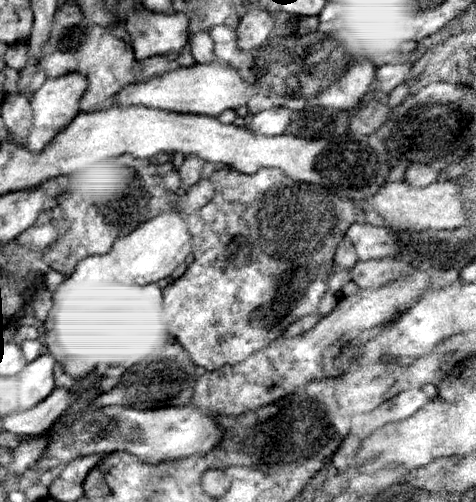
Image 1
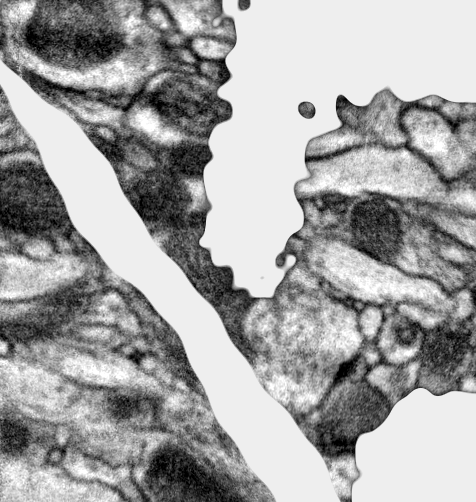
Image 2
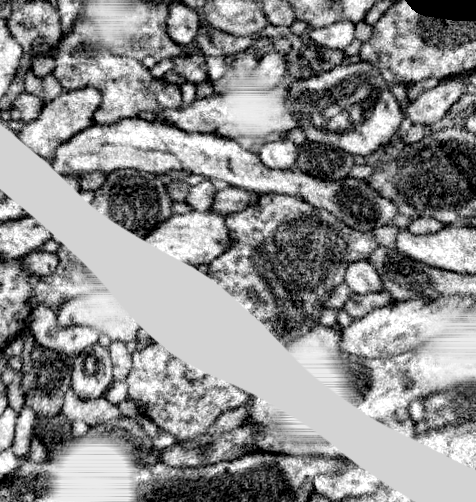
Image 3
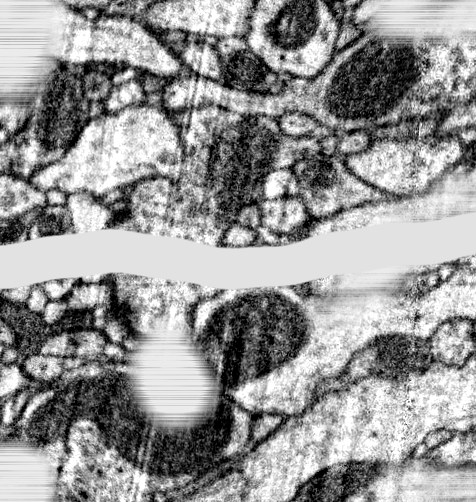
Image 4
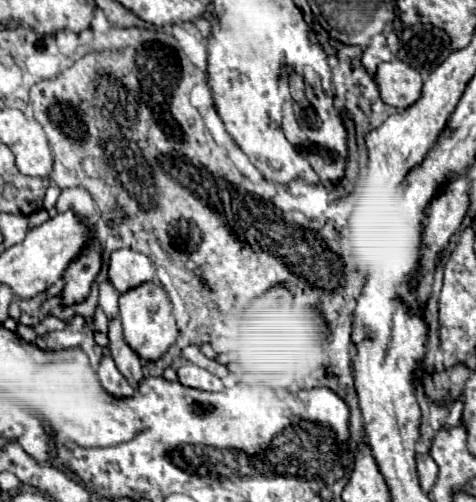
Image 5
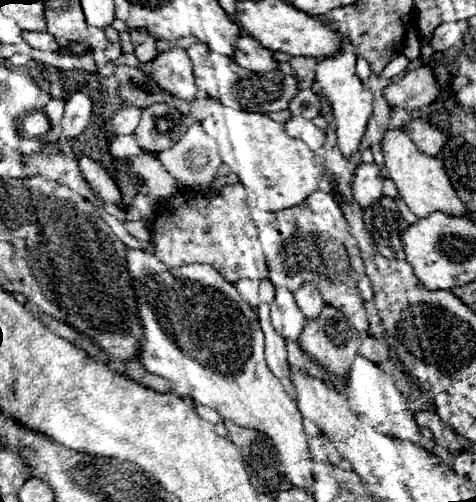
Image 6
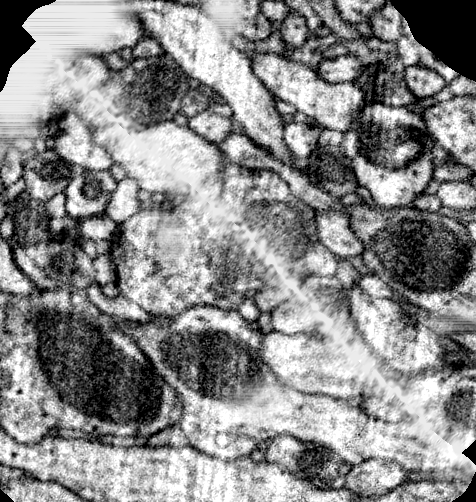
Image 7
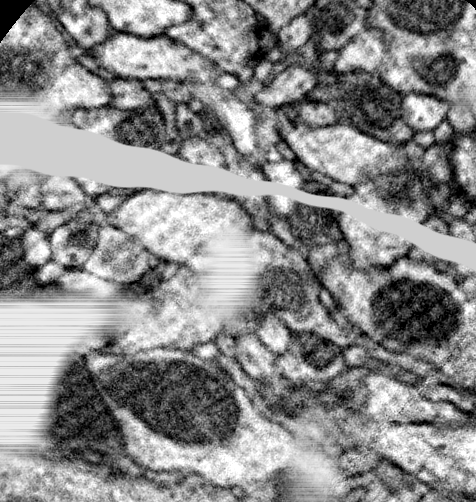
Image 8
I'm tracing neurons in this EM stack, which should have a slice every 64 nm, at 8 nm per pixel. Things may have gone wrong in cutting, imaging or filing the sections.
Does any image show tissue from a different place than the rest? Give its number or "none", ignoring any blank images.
5

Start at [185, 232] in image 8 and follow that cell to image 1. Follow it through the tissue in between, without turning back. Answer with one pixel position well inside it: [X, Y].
[143, 257]

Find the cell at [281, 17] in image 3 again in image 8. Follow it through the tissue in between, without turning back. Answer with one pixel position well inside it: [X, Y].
[365, 51]

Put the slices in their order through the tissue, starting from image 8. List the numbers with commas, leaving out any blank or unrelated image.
8, 6, 4, 7, 3, 2, 1

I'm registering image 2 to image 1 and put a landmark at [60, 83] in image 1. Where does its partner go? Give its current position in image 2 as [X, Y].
[423, 114]

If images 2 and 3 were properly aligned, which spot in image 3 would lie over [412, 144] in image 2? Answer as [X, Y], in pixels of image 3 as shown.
[89, 123]

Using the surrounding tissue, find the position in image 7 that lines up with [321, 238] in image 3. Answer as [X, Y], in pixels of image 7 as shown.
[284, 233]

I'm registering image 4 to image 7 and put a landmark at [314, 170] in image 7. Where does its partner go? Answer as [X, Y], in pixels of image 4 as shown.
[238, 81]

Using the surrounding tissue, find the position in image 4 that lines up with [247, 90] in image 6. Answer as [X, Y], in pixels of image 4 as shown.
[50, 132]

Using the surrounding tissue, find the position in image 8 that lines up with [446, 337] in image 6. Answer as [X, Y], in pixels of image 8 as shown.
[424, 311]

